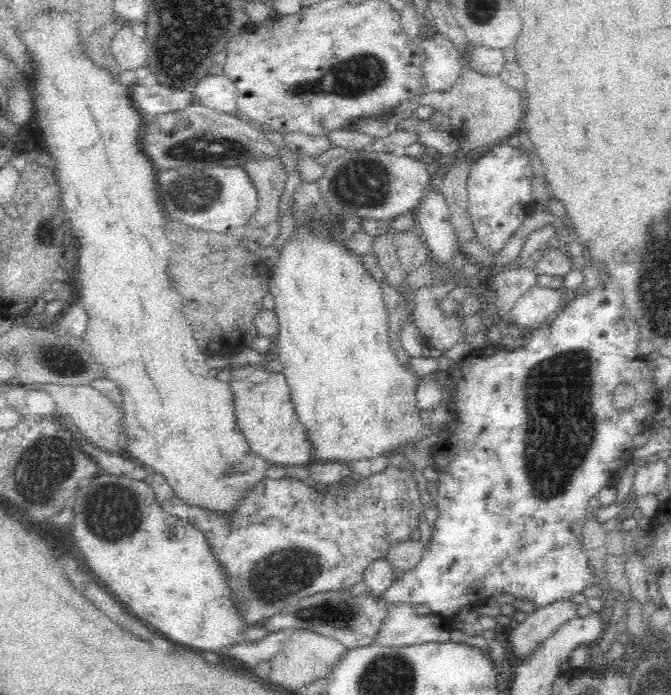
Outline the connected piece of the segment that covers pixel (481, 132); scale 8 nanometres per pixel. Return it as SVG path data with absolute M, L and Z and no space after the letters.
M466 65L448 90L428 90L414 96L414 102L416 106L430 106L434 111L449 116L450 132L459 138L461 148L466 149L467 154L474 155L489 145L507 140L512 134L520 134L526 109L523 92L506 84L499 75L480 74Z

